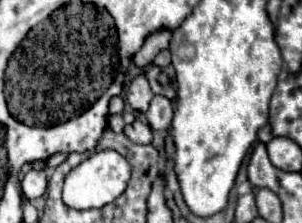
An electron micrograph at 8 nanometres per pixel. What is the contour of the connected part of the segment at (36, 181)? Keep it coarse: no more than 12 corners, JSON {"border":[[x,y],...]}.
{"border":[[31,170],[21,180],[23,194],[33,200],[45,194],[47,176]]}

